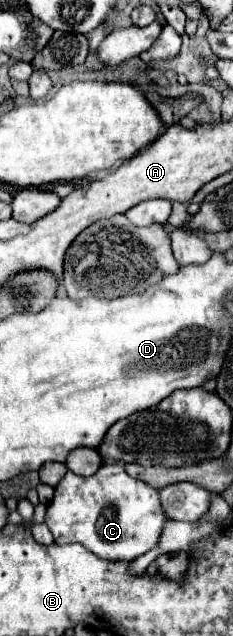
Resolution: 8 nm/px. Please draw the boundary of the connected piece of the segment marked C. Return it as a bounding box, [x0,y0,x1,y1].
[45,463,169,563]

